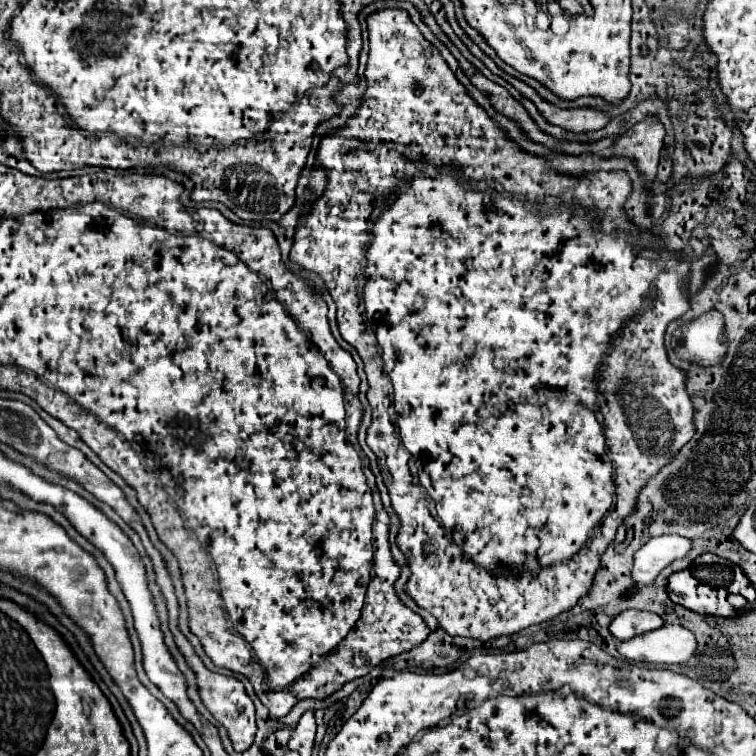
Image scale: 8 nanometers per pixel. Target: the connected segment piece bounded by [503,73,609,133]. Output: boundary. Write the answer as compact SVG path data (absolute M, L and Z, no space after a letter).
M503 75L505 81L509 81L523 97L527 97L529 101L535 103L535 107L539 109L539 113L551 123L551 125L559 125L565 131L571 133L589 133L589 131L597 131L603 129L607 125L607 117L601 111L595 109L559 109L547 101L543 101L529 85L525 85L523 81L511 77L511 75Z

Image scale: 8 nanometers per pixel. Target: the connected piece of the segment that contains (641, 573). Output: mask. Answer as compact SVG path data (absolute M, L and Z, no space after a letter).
M661 535L649 539L635 553L631 569L633 585L651 585L663 567L667 567L675 559L685 557L689 551L691 551L691 541L681 535Z

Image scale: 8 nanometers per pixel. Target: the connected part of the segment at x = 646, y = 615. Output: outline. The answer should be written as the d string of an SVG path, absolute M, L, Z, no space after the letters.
M627 609L621 611L611 623L609 623L609 631L621 639L627 641L635 635L647 633L649 629L659 629L663 625L663 619L657 613L651 611L637 611L637 609Z

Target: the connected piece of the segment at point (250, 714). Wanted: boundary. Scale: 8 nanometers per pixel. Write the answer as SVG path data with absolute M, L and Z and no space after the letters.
M177 629L177 631L171 631L173 633L173 639L175 639L175 645L177 649L183 653L187 665L195 671L197 675L197 689L199 689L199 697L203 701L203 705L209 709L209 713L227 729L227 735L231 739L231 745L235 751L245 751L249 749L249 745L253 743L255 739L255 707L253 707L253 701L249 699L249 695L245 693L245 687L241 681L237 681L235 677L225 677L225 675L219 675L219 673L213 673L209 671L201 659L195 655L191 643L183 637L183 633Z

